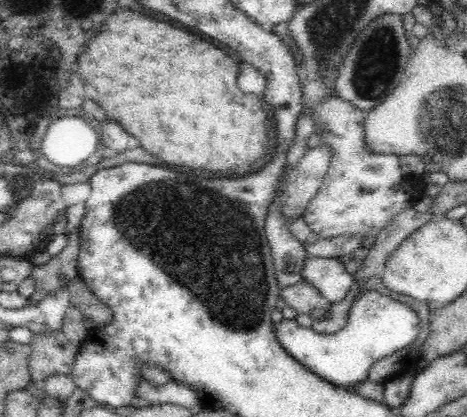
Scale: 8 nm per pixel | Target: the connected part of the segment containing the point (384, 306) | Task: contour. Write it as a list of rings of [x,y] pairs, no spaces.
[[[372,289],[356,296],[349,308],[346,324],[338,332],[318,334],[312,327],[296,323],[295,319],[282,319],[274,326],[278,344],[296,361],[323,380],[345,389],[364,383],[368,379],[370,367],[377,360],[412,344],[420,329],[418,314],[408,304]]]

